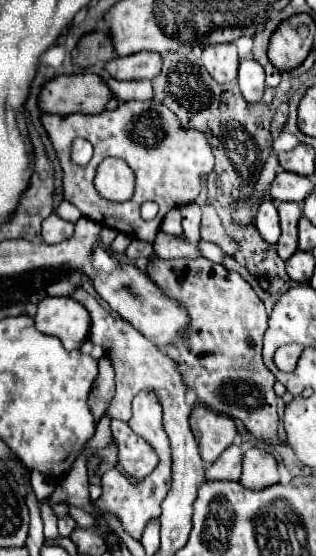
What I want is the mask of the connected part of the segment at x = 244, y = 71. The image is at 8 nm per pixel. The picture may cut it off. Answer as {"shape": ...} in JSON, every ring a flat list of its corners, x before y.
{"shape":[[242,59,240,67,238,67,238,83,240,83,240,91,242,95,256,103,258,99,262,99,264,95,264,71,262,65,258,65,258,61,254,59]]}

